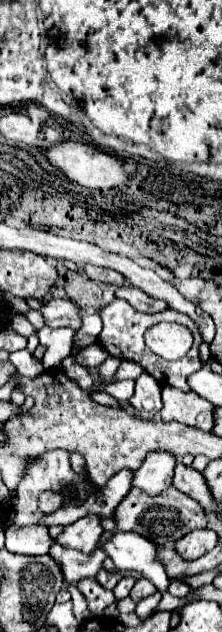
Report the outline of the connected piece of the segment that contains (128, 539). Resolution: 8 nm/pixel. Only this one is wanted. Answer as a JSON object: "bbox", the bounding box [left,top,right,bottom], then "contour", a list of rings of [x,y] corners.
{"bbox":[103,531,169,593],"contour":[[[117,531],[113,539],[103,545],[103,549],[109,553],[117,569],[135,571],[149,579],[161,593],[167,591],[169,577],[165,573],[165,565],[157,557],[159,547],[153,541],[141,537],[139,533]]]}

